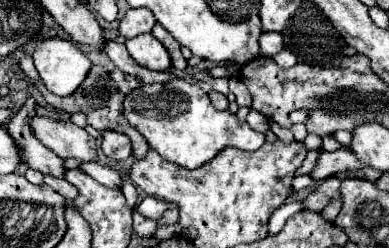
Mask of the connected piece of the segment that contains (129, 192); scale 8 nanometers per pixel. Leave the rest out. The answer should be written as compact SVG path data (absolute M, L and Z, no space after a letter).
M127 180L127 182L123 182L121 190L123 190L125 198L127 198L129 208L135 208L135 204L137 204L137 196L139 196L139 194L137 194L137 186L135 186L131 180Z

